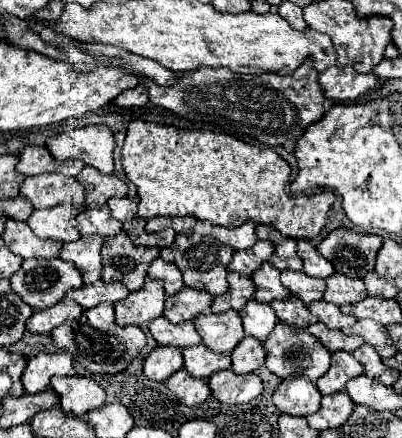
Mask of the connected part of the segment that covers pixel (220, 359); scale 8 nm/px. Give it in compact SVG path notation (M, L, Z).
M205 345L197 347L185 347L183 349L183 359L185 359L185 369L199 379L207 379L209 375L231 369L231 357L225 353L213 353Z

